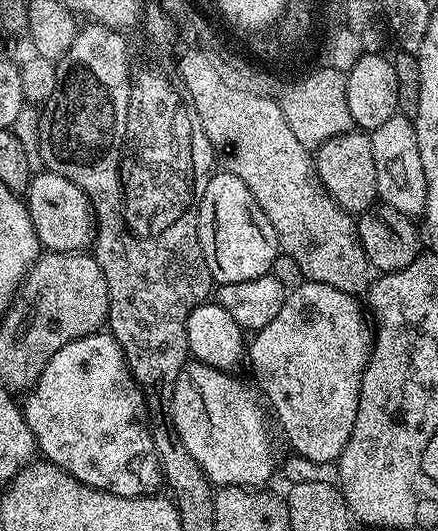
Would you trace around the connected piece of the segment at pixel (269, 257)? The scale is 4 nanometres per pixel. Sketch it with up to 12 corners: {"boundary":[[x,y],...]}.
{"boundary":[[216,172],[199,239],[216,283],[257,280],[281,253],[242,180]]}

